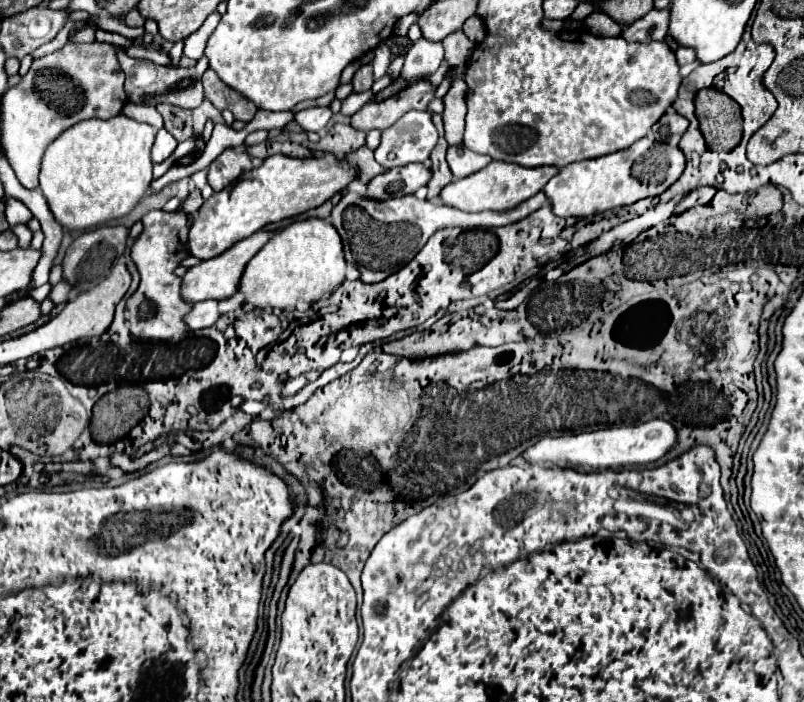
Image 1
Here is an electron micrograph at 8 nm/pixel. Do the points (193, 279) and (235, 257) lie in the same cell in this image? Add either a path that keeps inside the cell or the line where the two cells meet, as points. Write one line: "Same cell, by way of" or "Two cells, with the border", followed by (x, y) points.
Same cell, by way of (213, 266)

